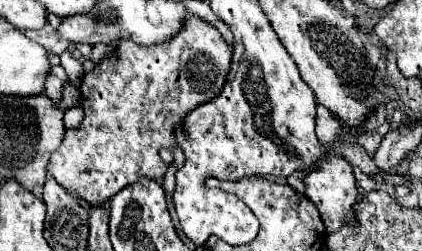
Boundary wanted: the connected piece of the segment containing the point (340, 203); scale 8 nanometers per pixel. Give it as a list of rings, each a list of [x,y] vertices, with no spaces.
[[[325,153],[323,159],[317,163],[317,167],[313,167],[313,171],[305,177],[305,185],[307,191],[305,195],[315,203],[315,207],[321,213],[321,219],[327,227],[327,233],[335,233],[335,229],[341,229],[343,225],[357,225],[357,217],[355,217],[355,203],[359,201],[359,191],[357,191],[357,181],[353,175],[353,169],[347,161],[343,161],[343,157],[335,155],[335,153]]]

